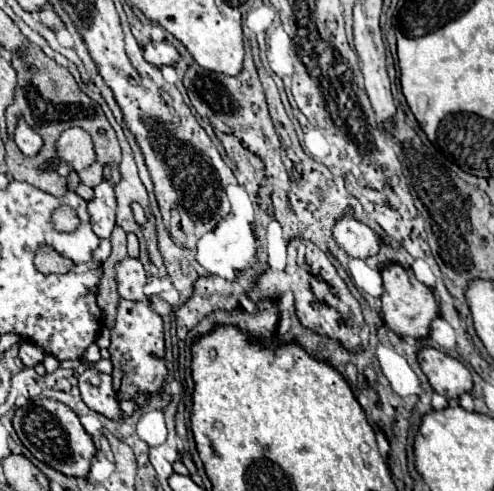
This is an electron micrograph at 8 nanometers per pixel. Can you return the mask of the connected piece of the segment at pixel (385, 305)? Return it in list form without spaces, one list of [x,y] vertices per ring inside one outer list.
[[[390,263],[382,269],[382,281],[384,281],[384,293],[380,301],[382,301],[382,317],[386,327],[400,337],[416,337],[416,339],[428,337],[430,323],[438,315],[438,303],[430,287],[426,287],[416,279],[408,281],[408,273],[398,263]]]

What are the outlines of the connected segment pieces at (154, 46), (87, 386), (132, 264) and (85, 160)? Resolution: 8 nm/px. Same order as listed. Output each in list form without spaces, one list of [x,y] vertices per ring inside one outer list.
[[[168,41],[148,43],[144,45],[144,59],[150,65],[174,65],[178,61],[178,51]]]
[[[90,367],[84,373],[80,373],[78,389],[80,389],[84,403],[92,411],[96,411],[104,417],[110,417],[110,419],[118,419],[122,415],[118,401],[116,401],[116,393],[112,389],[110,375],[100,373],[96,367]]]
[[[126,257],[124,261],[116,263],[116,285],[122,299],[130,301],[148,301],[142,287],[146,285],[146,273],[138,259]]]
[[[72,127],[64,131],[58,139],[56,149],[58,149],[58,157],[62,161],[68,161],[74,167],[74,171],[82,171],[94,161],[92,139],[80,127]]]

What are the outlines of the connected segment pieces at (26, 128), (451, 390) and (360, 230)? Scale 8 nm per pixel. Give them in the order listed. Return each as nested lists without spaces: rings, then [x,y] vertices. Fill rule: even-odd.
[[[18,117],[18,125],[16,125],[16,131],[14,131],[14,143],[18,145],[18,149],[26,157],[34,157],[44,145],[42,137],[22,117]]]
[[[422,347],[418,351],[418,363],[428,377],[432,389],[446,399],[458,399],[472,389],[470,371],[454,357],[434,347]]]
[[[342,217],[334,225],[334,239],[340,249],[358,259],[368,259],[378,253],[380,237],[362,221],[354,217]]]

